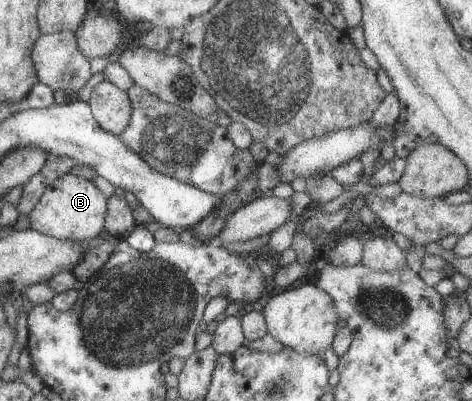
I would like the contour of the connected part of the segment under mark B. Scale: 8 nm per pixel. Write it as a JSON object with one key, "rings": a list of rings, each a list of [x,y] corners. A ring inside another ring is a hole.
{"rings":[[[67,173],[49,184],[30,214],[30,221],[31,229],[37,232],[59,240],[84,243],[103,234],[106,216],[106,196],[92,181]]]}

